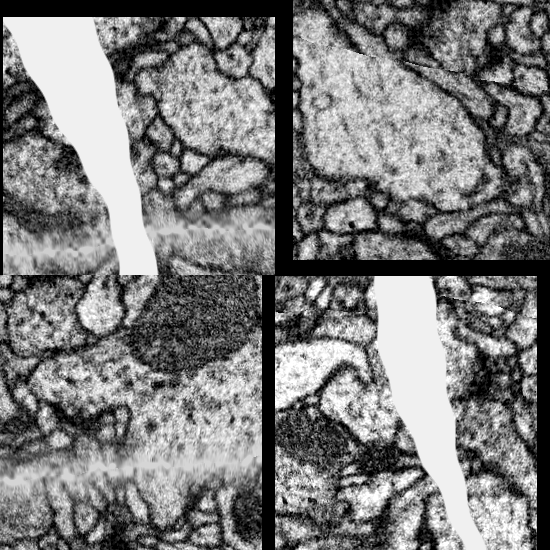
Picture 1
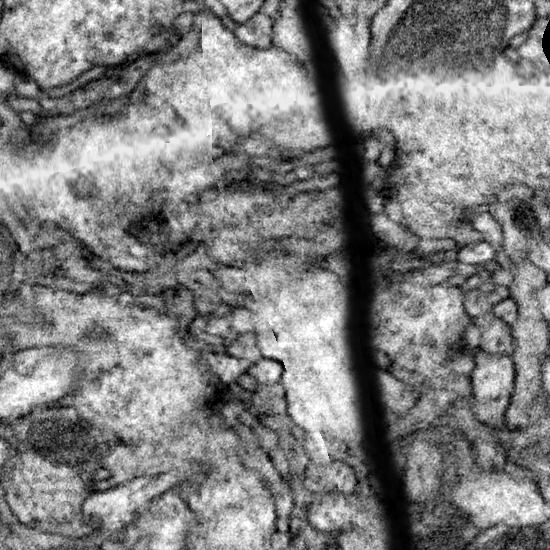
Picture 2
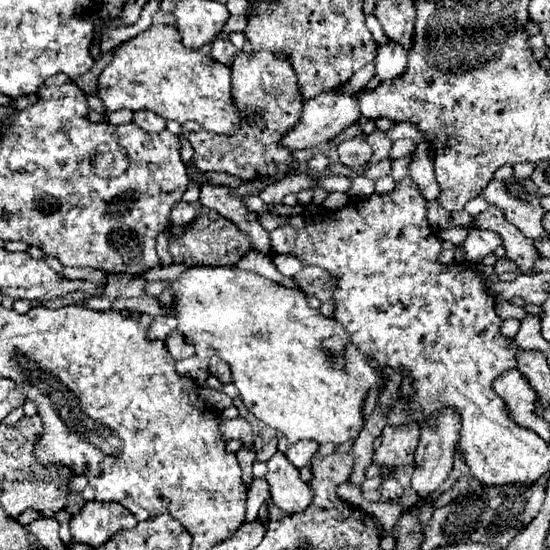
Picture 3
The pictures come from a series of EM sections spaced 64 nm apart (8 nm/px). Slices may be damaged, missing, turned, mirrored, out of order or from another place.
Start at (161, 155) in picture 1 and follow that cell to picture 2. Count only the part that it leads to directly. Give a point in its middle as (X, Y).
(217, 133)

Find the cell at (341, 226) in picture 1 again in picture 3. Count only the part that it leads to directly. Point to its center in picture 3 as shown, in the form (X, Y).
(289, 493)

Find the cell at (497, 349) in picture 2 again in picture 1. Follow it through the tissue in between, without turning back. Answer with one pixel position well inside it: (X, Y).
(519, 37)

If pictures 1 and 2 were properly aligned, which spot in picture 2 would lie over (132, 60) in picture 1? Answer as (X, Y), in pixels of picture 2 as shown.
(143, 69)

